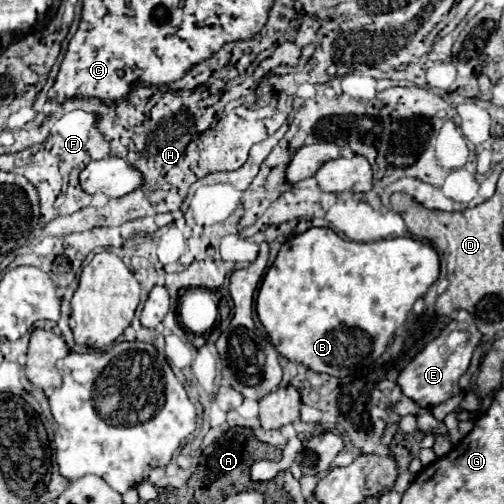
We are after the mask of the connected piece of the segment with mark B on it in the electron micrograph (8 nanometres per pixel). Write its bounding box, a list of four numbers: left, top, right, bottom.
[255,227,438,377]

